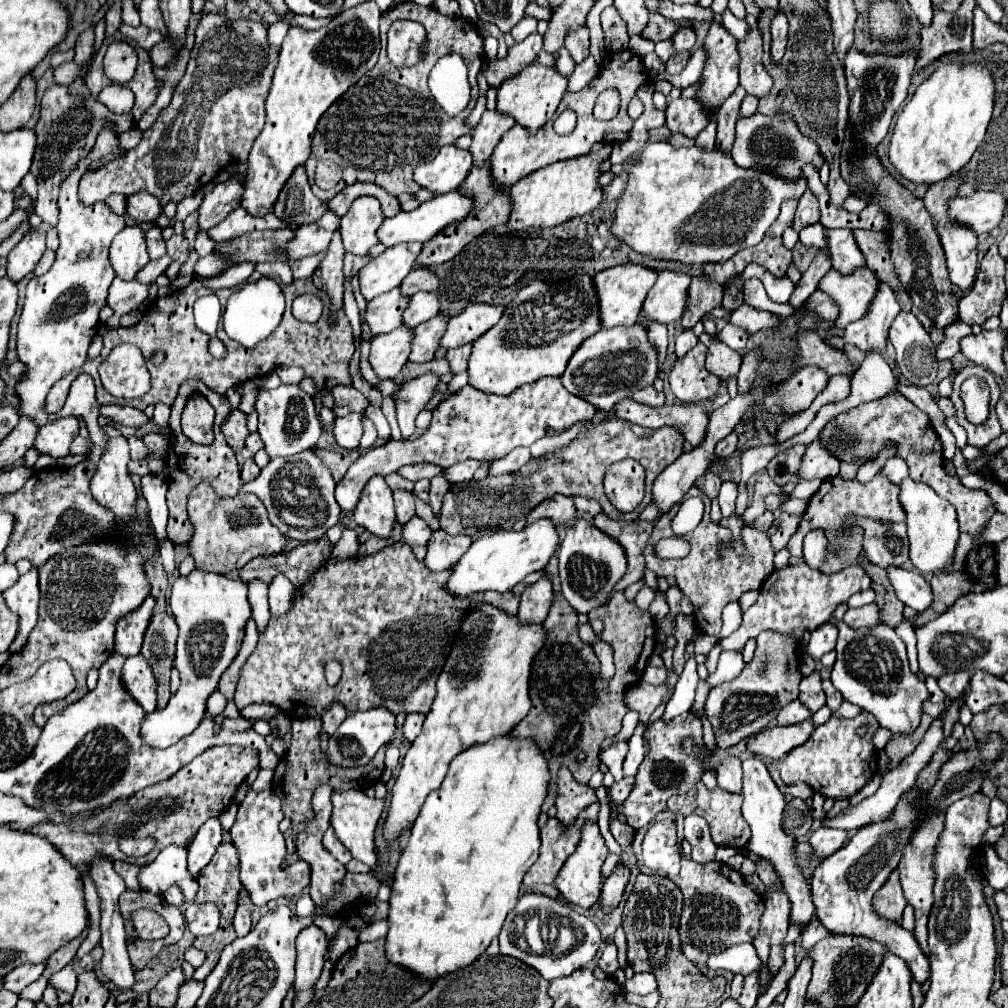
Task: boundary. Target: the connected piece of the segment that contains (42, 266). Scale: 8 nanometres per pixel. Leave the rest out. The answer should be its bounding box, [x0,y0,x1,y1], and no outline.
[35,250,55,276]

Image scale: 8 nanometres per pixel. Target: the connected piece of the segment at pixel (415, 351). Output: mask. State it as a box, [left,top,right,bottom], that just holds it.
[409,316,447,362]

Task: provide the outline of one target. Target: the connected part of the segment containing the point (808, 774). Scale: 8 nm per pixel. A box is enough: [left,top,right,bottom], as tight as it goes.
[781,712,879,798]

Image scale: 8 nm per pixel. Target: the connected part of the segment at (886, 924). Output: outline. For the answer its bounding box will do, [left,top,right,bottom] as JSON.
[811,792,929,984]

